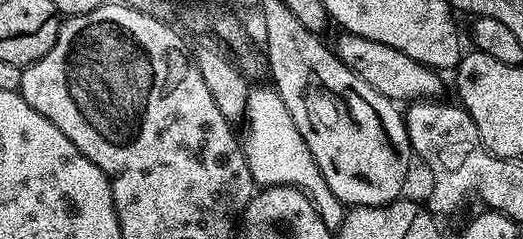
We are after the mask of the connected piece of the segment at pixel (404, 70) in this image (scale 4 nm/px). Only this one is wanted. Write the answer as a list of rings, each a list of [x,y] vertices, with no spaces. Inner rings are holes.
[[[340,33],[340,38],[333,42],[335,55],[348,66],[365,84],[377,88],[381,96],[391,98],[397,104],[410,104],[416,100],[435,100],[440,97],[443,82],[440,71],[423,66],[413,56],[389,48],[389,44],[377,44],[377,40],[362,38],[356,34]]]

